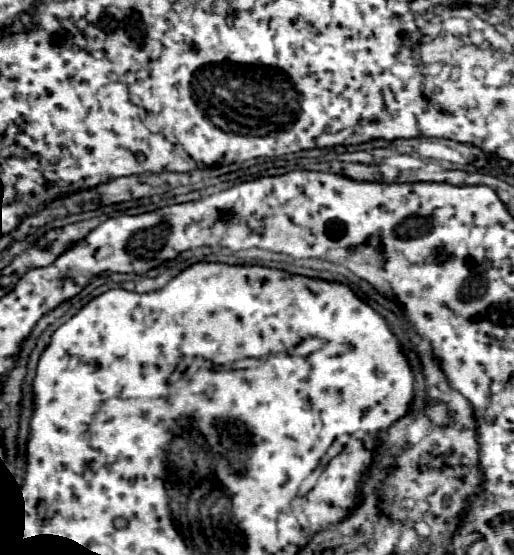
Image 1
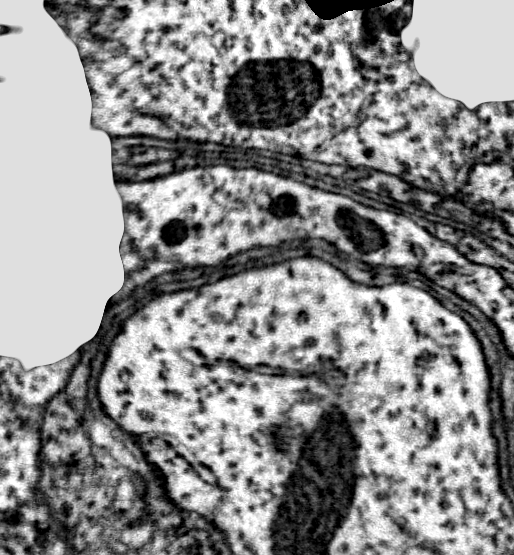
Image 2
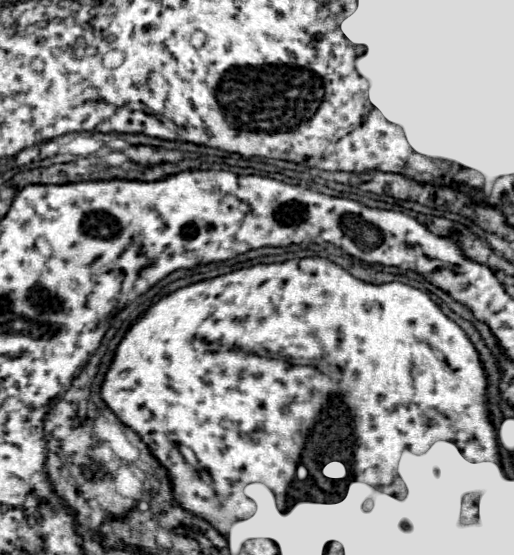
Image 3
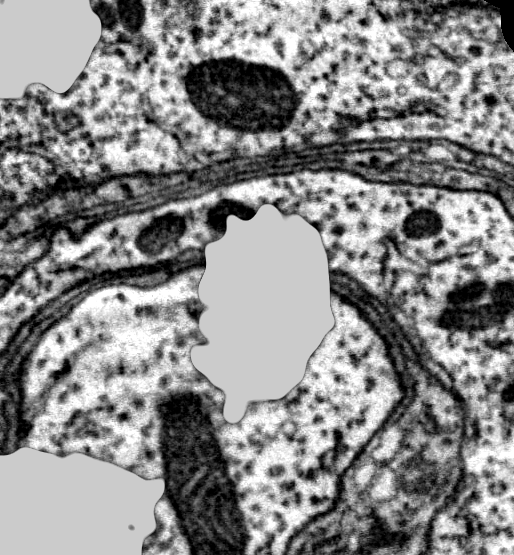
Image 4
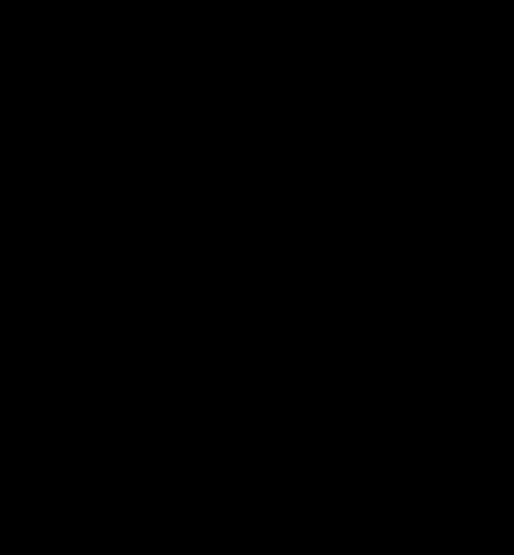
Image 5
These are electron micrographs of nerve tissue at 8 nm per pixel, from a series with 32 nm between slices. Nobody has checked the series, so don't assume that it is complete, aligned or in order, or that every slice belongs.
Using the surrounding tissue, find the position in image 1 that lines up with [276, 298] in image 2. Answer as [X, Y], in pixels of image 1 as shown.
[234, 294]

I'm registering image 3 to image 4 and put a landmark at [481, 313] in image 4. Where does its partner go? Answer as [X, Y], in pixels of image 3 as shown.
[31, 324]

